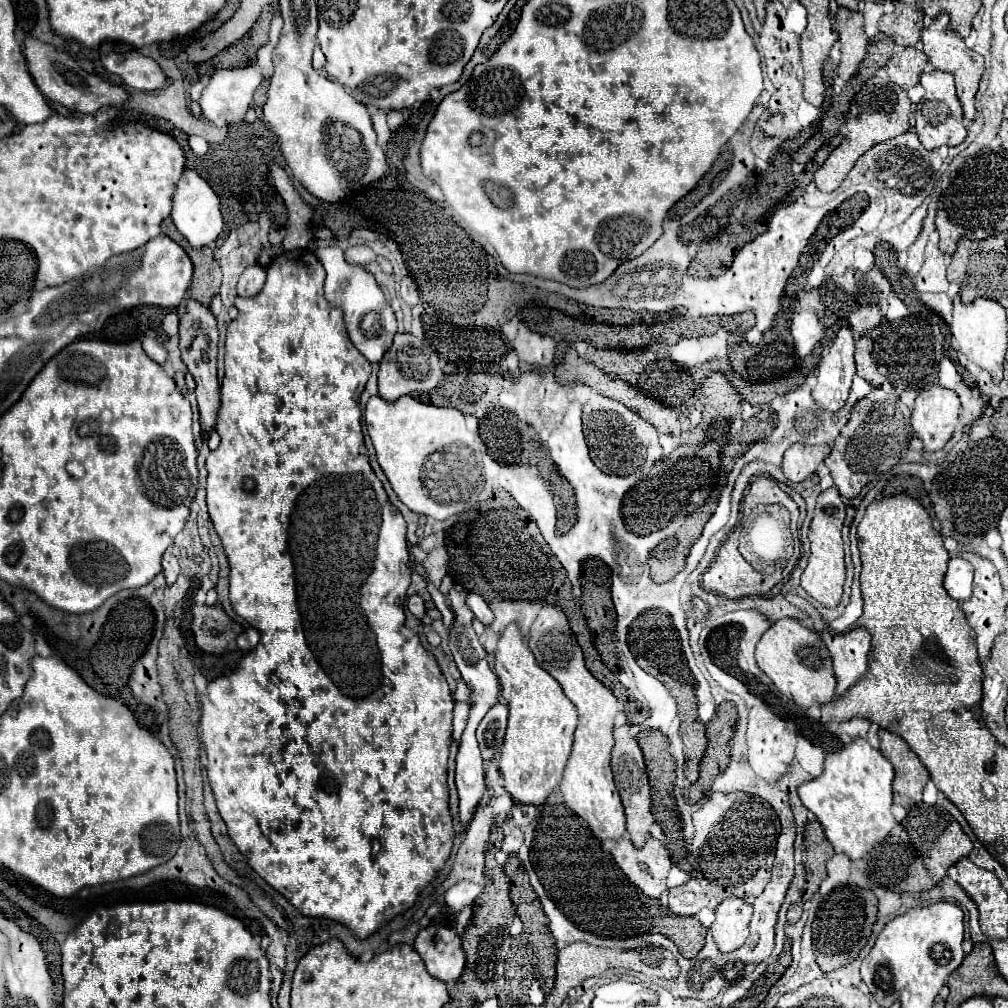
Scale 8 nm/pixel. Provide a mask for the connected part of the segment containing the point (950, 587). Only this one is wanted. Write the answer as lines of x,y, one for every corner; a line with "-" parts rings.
951,558
949,570
945,574
947,594
957,602
965,602
967,598
971,598
971,584
973,584
973,566
963,558

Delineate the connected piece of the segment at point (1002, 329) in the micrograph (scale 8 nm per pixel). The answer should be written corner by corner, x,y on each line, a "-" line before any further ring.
955,298
951,332
959,344
959,350
969,360
985,368
989,374
1003,374
1005,350
1007,350
1007,316
1005,316
1005,308
999,302
977,298
971,304
963,304
961,298

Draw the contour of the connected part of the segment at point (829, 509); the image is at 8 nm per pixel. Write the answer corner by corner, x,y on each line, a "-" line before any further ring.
829,488
817,496
815,516
809,528
809,540
811,540
811,556
809,564
801,576
803,590
821,602
825,608
835,608
841,602
843,584
845,584
845,552
843,552
843,540
841,540
841,526
845,520
845,504
841,502
841,496
837,488

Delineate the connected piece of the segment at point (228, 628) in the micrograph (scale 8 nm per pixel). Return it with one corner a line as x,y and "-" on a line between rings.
221,604
193,606
191,630
197,646
207,654
223,654
229,642
243,632
243,628
225,614

